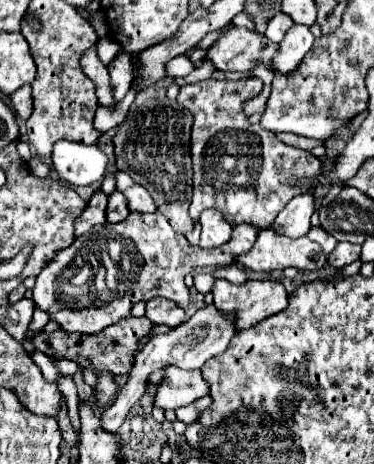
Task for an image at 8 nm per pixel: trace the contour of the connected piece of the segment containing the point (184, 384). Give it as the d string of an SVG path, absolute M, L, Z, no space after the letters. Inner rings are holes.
M168 365L164 369L164 379L158 385L154 405L160 409L178 409L202 395L208 395L208 389L210 385L206 385L206 379L202 377L200 369L186 371L178 369L176 365Z

